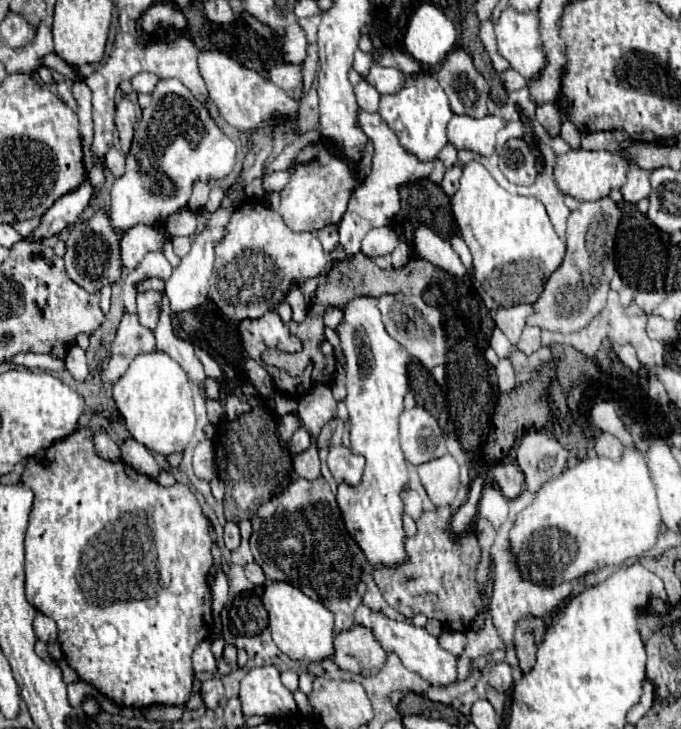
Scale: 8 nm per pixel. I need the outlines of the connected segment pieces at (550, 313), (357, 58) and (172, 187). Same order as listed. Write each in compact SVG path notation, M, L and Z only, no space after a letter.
M600 198L594 202L580 202L568 218L568 250L564 262L550 280L538 302L534 304L534 314L526 320L528 326L538 326L542 330L576 332L586 328L594 316L606 306L606 296L610 290L610 280L616 272L614 266L614 236L620 222L620 208L610 198Z
M360 50L354 54L354 68L362 74L362 78L368 78L368 74L370 74L370 70L372 70L374 64L376 64L376 62L370 60L368 54L364 54L364 52L360 52Z
M160 80L156 90L152 92L152 104L144 108L142 120L138 122L138 128L134 132L132 148L126 156L126 172L122 178L118 178L110 190L112 206L110 206L110 224L116 232L126 232L136 224L148 224L148 226L160 226L164 220L186 206L192 186L198 180L204 182L216 182L226 178L234 170L236 162L236 146L234 142L216 126L216 122L210 118L208 110L202 102L198 102L190 90L178 82L178 80Z

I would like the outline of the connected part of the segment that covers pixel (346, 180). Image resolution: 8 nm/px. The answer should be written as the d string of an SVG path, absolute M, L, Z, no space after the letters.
M322 144L306 146L288 172L290 182L282 190L282 204L278 214L296 232L312 232L326 224L338 224L338 218L342 218L342 210L346 210L346 202L350 200L354 186L360 186L344 158L328 152L328 148Z

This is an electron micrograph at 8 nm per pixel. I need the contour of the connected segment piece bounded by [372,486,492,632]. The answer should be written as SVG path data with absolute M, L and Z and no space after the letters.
M462 486L450 510L434 508L420 514L420 518L416 520L416 536L404 540L404 548L408 554L406 562L396 566L380 564L372 568L374 582L392 608L408 618L412 618L414 614L424 614L426 618L434 618L454 632L468 632L472 618L476 616L476 612L488 606L492 594L492 584L488 584L484 596L480 596L476 590L474 570L480 560L480 546L476 536L472 532L454 536L448 530L450 518L466 500L466 494L468 488Z

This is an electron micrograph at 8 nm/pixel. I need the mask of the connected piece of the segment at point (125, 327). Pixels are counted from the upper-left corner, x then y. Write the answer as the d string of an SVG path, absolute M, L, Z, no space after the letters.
M124 314L116 340L110 350L110 358L104 366L102 380L114 384L128 368L128 364L138 356L138 354L148 354L156 350L154 342L154 332L146 330L136 314Z

